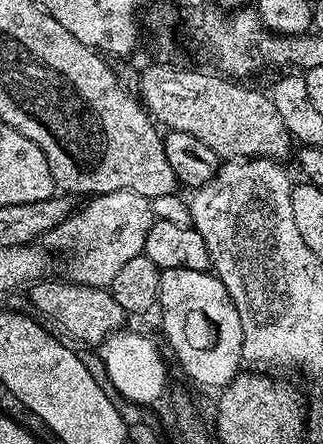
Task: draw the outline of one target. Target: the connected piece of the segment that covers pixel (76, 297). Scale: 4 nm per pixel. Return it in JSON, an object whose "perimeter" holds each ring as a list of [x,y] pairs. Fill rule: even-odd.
{"perimeter":[[[43,279],[33,282],[28,292],[31,303],[43,313],[41,316],[47,322],[55,321],[67,333],[67,338],[75,337],[76,340],[83,341],[80,343],[86,347],[98,347],[127,324],[125,321],[128,321],[128,315],[120,307],[120,303],[116,303],[109,288],[97,289],[87,285],[76,285],[69,279],[61,280]]]}

